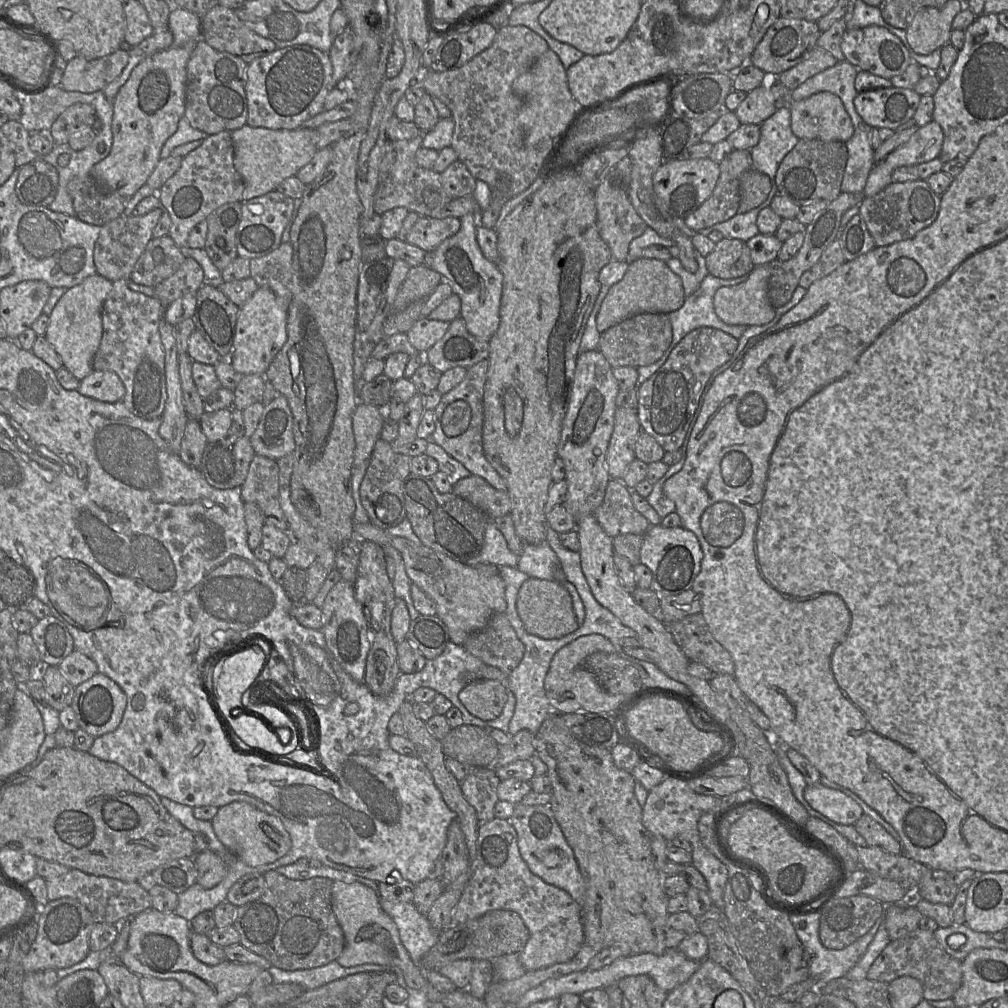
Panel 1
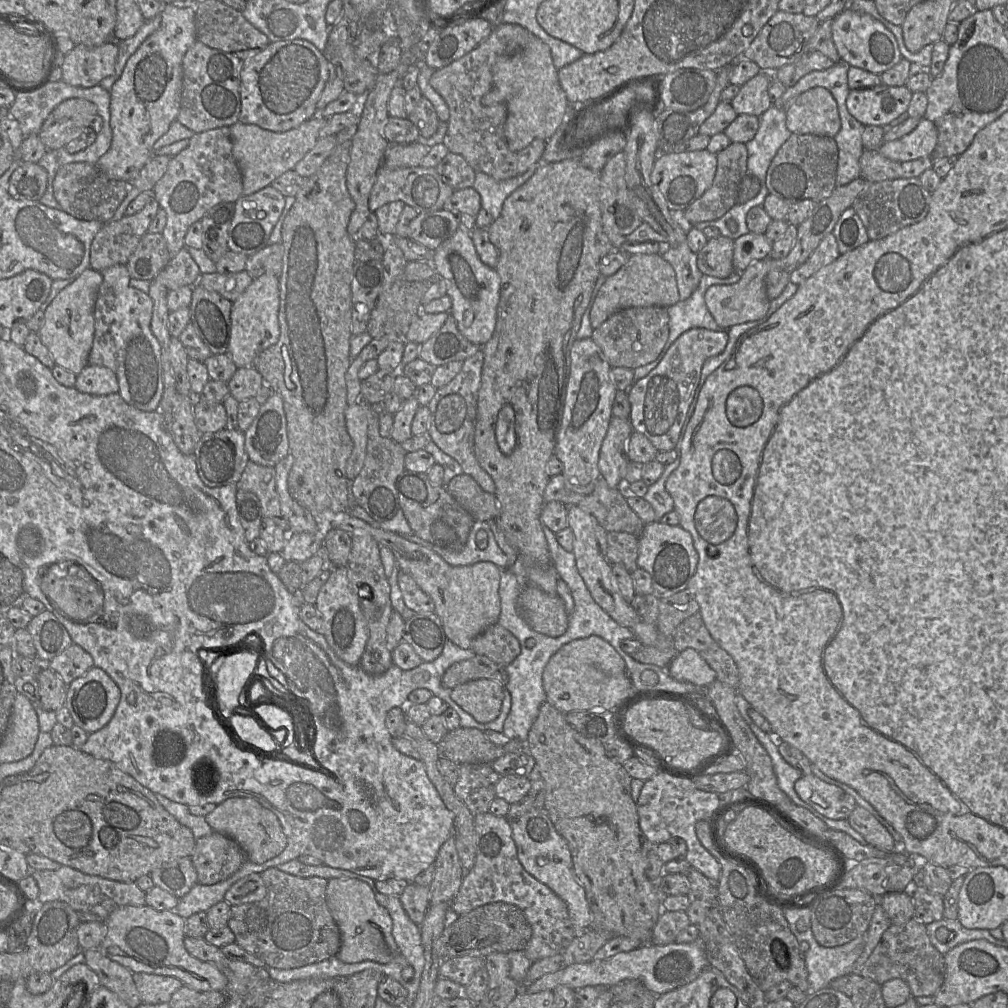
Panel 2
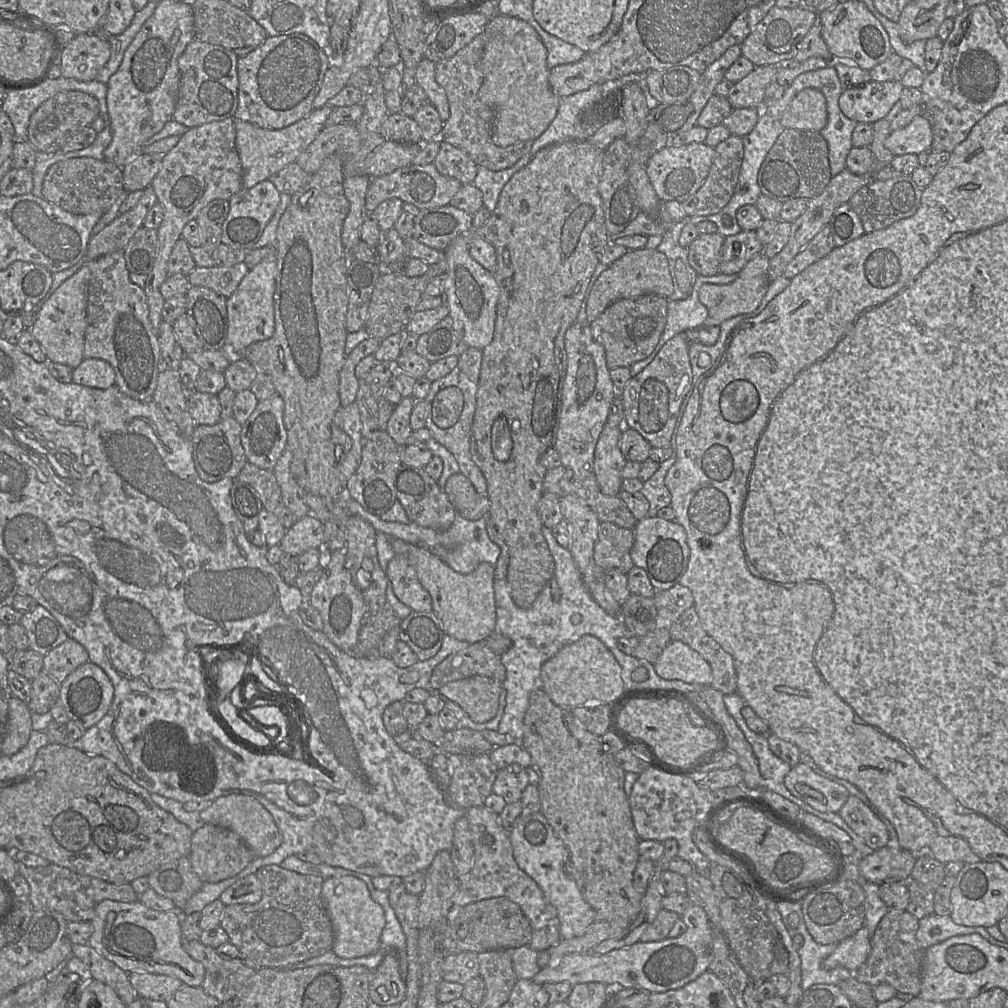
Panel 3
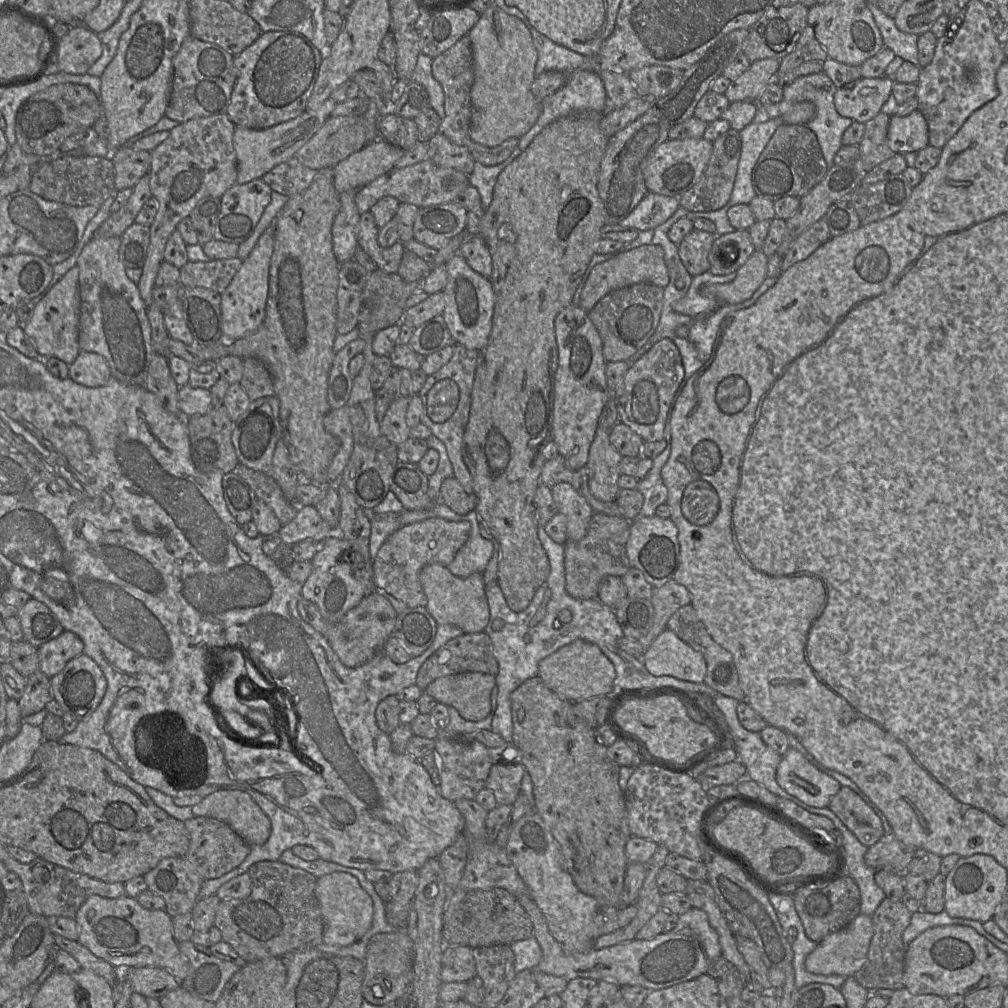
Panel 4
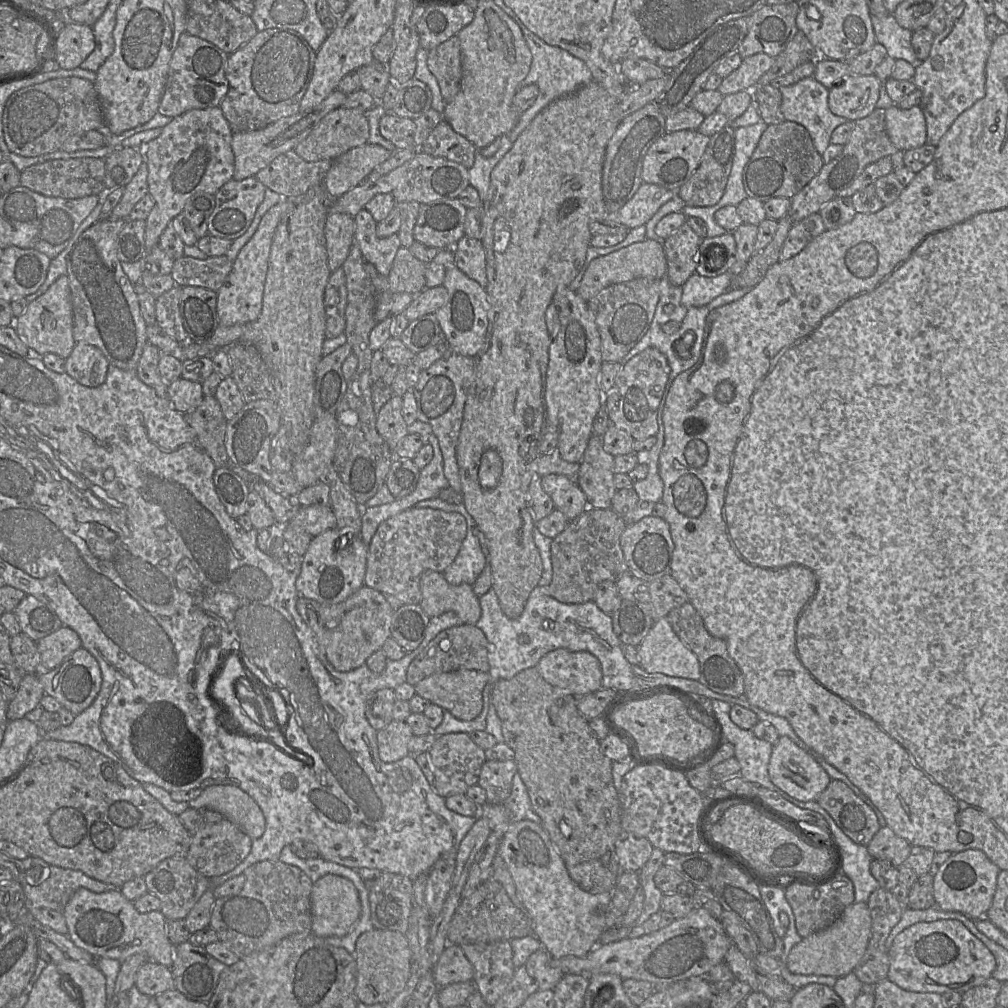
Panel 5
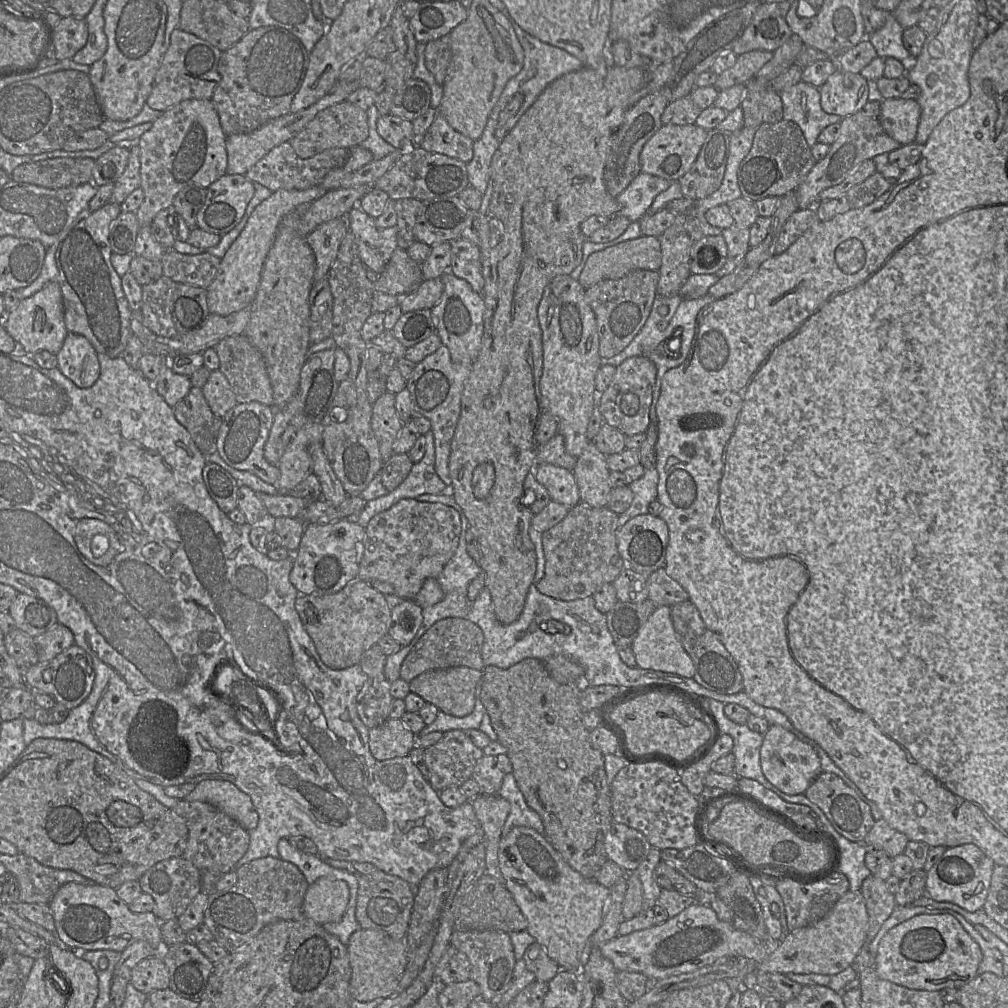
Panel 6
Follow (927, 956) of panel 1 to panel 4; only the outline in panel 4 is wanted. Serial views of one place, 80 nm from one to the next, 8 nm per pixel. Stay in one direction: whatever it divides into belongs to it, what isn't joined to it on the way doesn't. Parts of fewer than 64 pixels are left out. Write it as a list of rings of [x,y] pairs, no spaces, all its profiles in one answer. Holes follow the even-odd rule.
[[[885,898],[872,915],[873,937],[867,958],[863,966],[856,972],[856,980],[867,990],[904,988],[904,970],[907,944],[903,942],[903,933],[910,924],[912,913],[901,901]]]

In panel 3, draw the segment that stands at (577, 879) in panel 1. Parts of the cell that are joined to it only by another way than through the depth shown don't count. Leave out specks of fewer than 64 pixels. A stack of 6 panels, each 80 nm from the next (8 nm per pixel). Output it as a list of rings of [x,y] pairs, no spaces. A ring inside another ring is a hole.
[[[541,812],[519,816],[508,830],[514,859],[519,868],[530,876],[543,891],[545,898],[556,908],[563,940],[581,936],[595,921],[595,911],[585,901],[576,882],[567,874],[566,846],[556,835]]]

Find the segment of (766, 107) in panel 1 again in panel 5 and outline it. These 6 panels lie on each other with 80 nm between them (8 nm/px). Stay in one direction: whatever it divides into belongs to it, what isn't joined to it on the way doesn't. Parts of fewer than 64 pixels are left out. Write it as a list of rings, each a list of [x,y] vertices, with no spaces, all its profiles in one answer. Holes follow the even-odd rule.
[[[764,53],[743,58],[740,66],[722,79],[717,90],[723,96],[740,91],[752,91],[757,87],[759,78],[771,68],[774,61],[774,57]]]

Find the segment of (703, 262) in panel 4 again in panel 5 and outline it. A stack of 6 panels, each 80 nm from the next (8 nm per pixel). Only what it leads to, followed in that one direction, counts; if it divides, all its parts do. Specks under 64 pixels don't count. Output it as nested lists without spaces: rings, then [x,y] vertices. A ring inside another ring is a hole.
[[[686,223],[664,239],[662,246],[667,265],[666,276],[672,285],[683,286],[695,273],[702,240]]]

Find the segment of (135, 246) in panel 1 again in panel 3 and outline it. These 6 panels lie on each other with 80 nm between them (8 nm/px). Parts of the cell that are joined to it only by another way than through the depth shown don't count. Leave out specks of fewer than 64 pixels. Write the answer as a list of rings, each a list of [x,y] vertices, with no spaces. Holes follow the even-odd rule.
[[[150,186],[144,189],[135,207],[118,215],[115,220],[92,236],[86,260],[95,260],[117,251],[124,252],[137,230],[144,226],[147,213],[157,202],[153,188]]]

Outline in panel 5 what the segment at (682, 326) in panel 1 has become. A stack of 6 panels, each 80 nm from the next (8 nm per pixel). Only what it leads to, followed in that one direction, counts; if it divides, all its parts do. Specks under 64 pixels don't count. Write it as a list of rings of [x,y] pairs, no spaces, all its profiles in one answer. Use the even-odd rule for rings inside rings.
[[[692,274],[682,286],[681,302],[684,307],[701,307],[723,294],[730,287],[731,274],[715,277]]]

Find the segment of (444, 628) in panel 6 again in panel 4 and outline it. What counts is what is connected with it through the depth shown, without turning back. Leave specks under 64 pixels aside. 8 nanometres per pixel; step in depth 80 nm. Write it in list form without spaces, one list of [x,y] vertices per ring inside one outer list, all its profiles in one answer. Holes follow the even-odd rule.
[[[463,633],[447,641],[424,661],[418,671],[415,685],[425,691],[430,683],[440,677],[465,672],[482,672],[496,676],[498,671],[499,665],[494,656],[493,644],[487,633]]]

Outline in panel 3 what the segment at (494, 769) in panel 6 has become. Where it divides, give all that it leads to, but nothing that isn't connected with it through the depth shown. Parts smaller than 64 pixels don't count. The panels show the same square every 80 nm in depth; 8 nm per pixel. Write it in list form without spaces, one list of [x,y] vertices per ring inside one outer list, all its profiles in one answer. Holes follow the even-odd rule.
[[[512,765],[498,770],[492,792],[502,797],[507,804],[514,803],[520,801],[529,783],[527,769]]]

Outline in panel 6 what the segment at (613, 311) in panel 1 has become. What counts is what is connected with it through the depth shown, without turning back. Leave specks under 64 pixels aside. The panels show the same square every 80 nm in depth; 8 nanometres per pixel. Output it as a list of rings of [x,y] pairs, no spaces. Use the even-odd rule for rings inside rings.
[[[641,235],[593,252],[585,262],[579,283],[586,290],[606,279],[620,279],[634,270],[659,271],[661,246],[657,237]]]

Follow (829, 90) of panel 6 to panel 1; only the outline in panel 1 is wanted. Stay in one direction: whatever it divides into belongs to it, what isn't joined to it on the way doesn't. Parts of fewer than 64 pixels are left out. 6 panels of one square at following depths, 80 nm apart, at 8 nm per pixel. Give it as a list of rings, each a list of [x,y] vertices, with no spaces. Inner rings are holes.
[[[893,86],[858,92],[854,105],[870,127],[896,130],[913,118],[920,98],[913,89]]]

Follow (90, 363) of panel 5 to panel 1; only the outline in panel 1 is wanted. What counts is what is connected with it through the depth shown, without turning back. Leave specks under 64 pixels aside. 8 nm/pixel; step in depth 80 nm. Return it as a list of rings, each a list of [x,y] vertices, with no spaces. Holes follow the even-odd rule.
[[[93,370],[80,380],[77,391],[84,396],[107,403],[122,401],[126,392],[118,375],[107,370]]]

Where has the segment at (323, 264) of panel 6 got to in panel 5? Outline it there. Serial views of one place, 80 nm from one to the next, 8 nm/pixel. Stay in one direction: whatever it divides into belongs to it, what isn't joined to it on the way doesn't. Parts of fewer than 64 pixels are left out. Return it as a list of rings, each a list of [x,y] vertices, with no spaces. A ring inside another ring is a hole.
[[[330,211],[324,228],[328,266],[331,272],[340,269],[354,245],[354,217]]]

